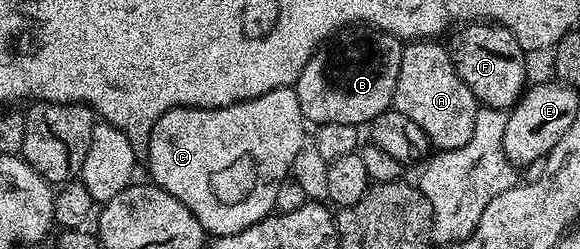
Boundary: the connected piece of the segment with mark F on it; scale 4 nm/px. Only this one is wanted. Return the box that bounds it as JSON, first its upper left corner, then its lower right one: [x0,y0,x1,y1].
[446,22,529,110]

